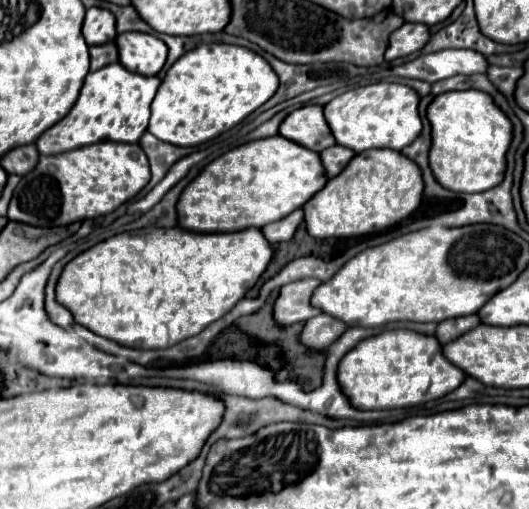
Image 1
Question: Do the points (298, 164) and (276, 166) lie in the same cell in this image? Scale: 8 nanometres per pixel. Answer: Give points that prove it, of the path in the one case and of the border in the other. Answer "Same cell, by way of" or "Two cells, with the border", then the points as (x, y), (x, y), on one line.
Same cell, by way of (287, 165)

